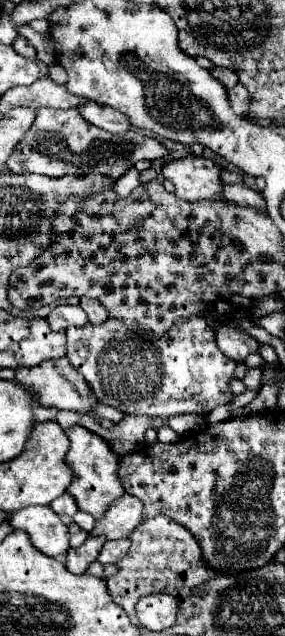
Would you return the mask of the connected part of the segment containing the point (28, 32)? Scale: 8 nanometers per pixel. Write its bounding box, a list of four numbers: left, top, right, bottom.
[18,24,56,66]

